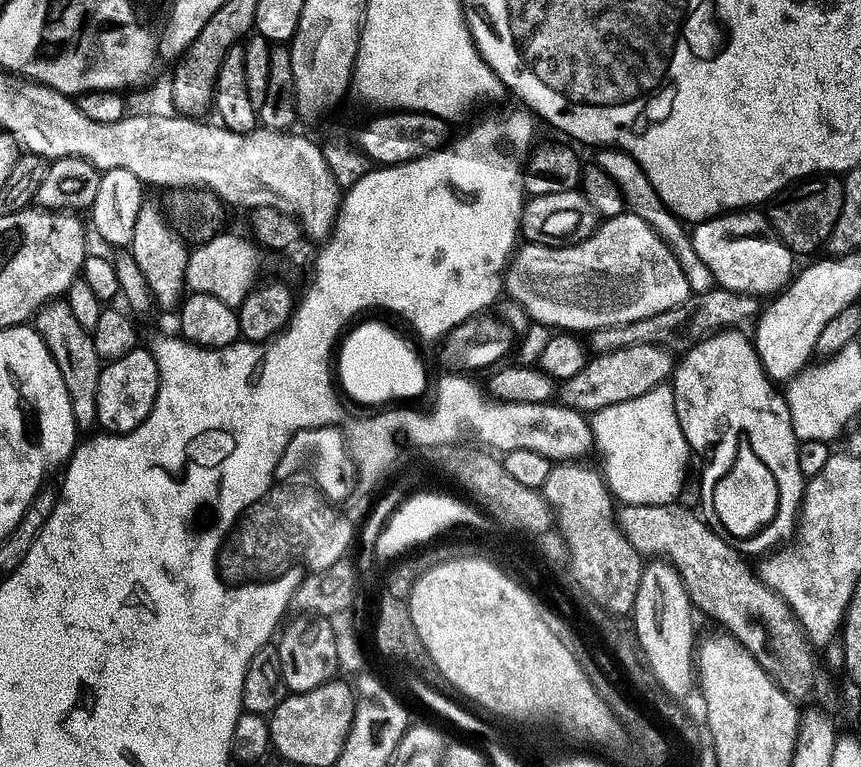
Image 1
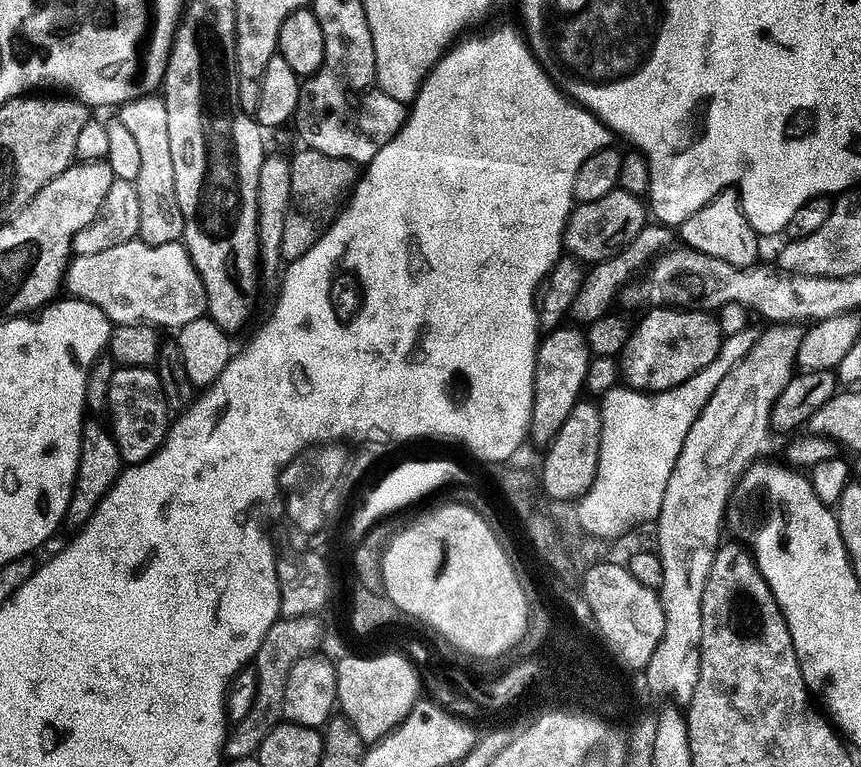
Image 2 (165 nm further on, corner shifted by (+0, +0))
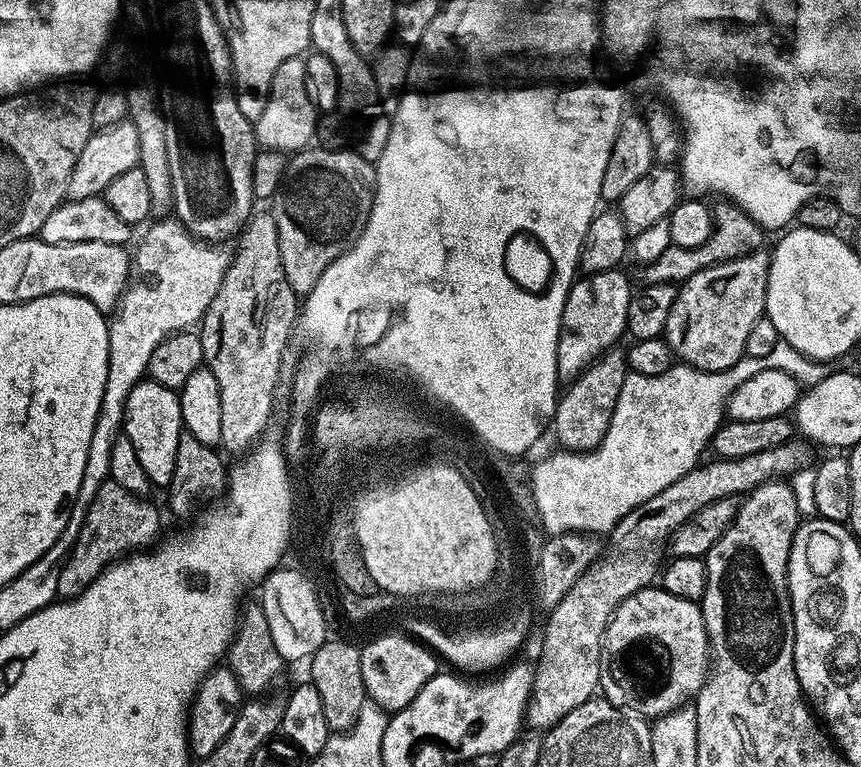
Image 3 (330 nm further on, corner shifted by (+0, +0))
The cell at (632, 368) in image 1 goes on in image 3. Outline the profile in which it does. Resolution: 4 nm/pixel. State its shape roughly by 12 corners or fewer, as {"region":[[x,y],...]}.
{"region":[[761,250],[682,284],[663,335],[681,365],[725,372],[766,316]]}

